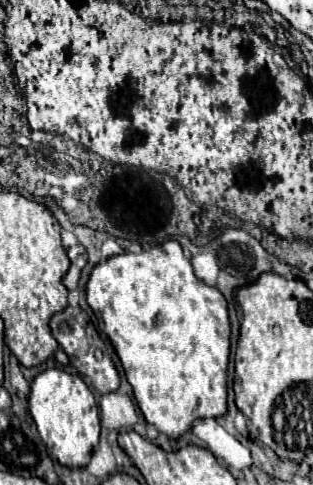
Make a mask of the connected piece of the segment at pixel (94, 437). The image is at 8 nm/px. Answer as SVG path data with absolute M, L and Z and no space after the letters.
M47 368L41 374L37 374L31 382L29 412L51 456L55 456L63 466L69 468L81 468L89 464L93 448L99 444L101 428L93 392L81 376L67 374L59 368Z

